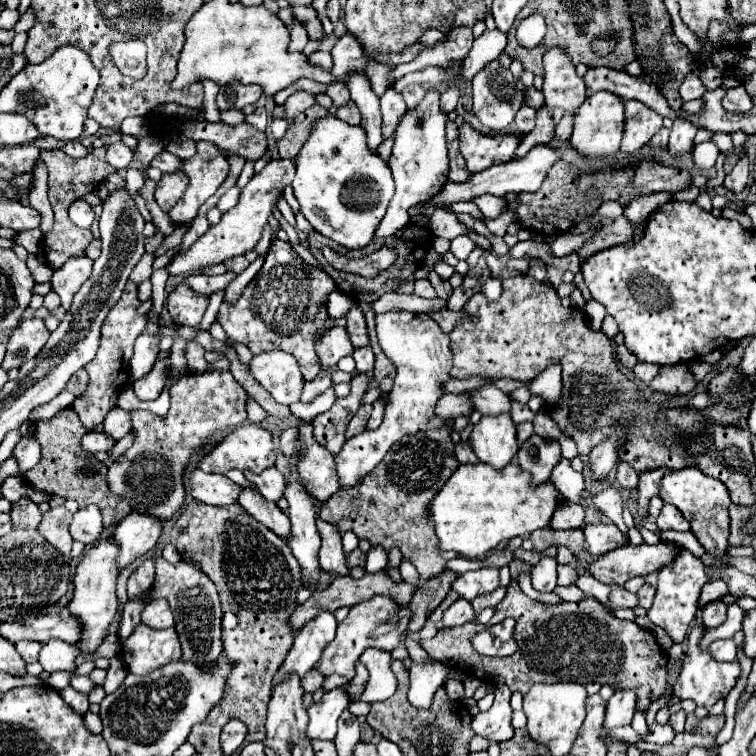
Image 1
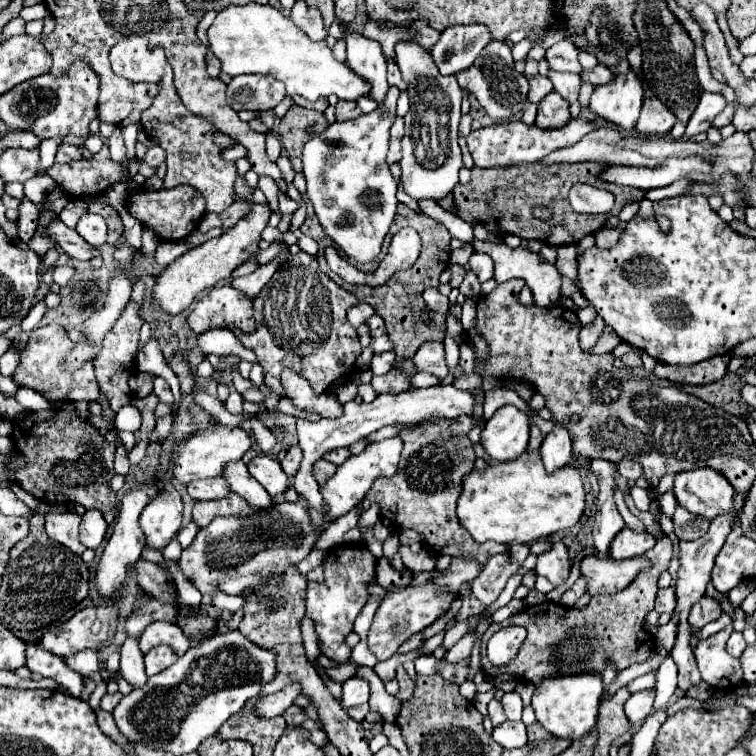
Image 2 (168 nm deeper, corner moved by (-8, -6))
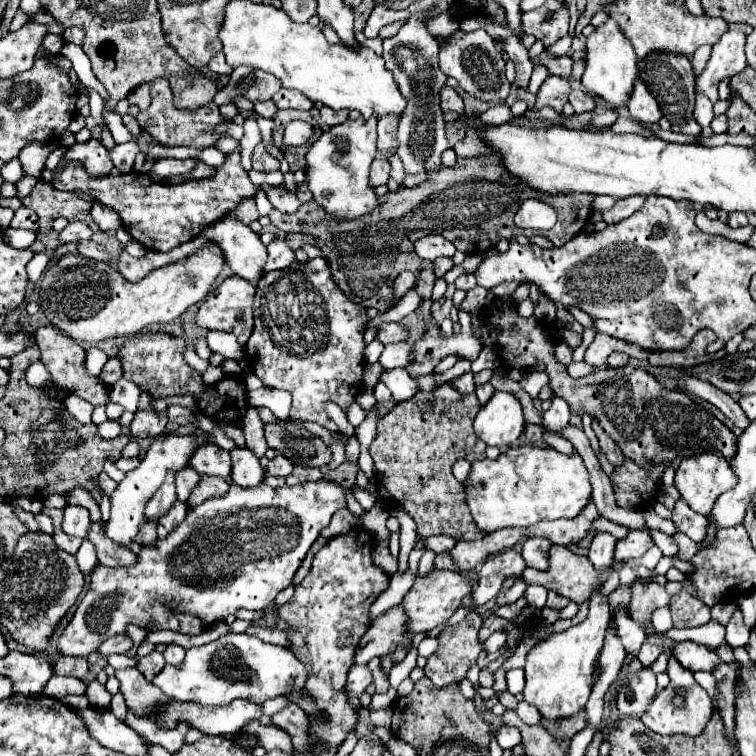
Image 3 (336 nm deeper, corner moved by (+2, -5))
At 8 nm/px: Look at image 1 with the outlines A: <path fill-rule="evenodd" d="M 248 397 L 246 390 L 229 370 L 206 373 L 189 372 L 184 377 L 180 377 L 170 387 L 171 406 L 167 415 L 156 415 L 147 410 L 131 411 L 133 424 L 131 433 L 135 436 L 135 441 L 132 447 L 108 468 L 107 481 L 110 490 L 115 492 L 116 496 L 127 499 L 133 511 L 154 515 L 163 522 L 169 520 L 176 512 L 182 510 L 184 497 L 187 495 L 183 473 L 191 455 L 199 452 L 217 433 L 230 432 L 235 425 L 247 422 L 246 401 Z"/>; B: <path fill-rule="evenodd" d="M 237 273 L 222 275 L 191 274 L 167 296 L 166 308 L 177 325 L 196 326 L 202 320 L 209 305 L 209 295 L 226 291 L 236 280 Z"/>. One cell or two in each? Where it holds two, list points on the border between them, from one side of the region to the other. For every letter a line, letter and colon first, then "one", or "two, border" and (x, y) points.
A: one
B: two, border (184, 282), (197, 292), (205, 293), (208, 296)

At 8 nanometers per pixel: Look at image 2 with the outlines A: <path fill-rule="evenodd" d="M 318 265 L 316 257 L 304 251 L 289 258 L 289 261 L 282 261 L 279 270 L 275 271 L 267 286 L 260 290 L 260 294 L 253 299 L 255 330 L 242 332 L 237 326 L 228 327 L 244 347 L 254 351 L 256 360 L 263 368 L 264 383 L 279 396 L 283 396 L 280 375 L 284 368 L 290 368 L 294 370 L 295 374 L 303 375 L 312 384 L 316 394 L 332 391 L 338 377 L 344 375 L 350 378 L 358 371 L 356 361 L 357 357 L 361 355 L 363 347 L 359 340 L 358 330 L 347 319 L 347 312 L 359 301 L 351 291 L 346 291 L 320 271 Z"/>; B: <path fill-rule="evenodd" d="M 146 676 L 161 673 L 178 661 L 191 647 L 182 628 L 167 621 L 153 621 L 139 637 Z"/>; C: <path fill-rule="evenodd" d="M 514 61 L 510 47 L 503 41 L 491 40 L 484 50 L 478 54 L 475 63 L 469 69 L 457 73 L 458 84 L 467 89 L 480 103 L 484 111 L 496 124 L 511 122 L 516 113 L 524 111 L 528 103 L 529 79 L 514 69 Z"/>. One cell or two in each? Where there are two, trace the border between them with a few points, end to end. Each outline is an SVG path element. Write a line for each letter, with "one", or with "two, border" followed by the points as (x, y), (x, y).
A: one
B: two, border (143, 654), (155, 644), (163, 643), (168, 645), (178, 656)
C: one

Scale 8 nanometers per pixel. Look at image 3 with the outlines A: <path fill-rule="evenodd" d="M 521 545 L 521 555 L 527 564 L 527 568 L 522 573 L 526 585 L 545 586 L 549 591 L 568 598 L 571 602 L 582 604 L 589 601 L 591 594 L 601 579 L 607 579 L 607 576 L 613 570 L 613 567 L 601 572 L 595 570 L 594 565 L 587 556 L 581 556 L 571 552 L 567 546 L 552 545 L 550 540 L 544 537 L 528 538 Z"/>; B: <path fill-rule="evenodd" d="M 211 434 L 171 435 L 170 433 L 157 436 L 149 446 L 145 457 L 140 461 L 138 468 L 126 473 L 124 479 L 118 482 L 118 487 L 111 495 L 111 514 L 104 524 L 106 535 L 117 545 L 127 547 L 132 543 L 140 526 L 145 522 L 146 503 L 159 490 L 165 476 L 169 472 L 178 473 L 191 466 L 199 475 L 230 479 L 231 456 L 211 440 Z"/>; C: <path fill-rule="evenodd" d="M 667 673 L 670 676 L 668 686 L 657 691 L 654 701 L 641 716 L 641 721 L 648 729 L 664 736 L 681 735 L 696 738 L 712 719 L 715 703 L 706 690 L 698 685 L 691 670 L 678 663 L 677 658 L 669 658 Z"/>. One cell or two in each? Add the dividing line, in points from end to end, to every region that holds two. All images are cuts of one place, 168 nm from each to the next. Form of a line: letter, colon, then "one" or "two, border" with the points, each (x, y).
A: two, border (553, 545), (547, 552), (547, 565), (544, 569), (538, 569), (533, 566), (527, 567)
B: two, border (211, 442), (201, 444), (189, 458), (189, 464)
C: one

